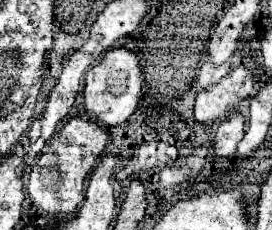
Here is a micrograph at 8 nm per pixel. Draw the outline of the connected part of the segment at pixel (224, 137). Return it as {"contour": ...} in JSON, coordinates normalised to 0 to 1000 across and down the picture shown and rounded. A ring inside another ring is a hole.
{"contour":[[[849,496],[835,522],[813,530],[798,583],[790,583],[790,678],[857,678],[871,652],[871,626],[893,609],[901,583],[901,522],[886,496]]]}

